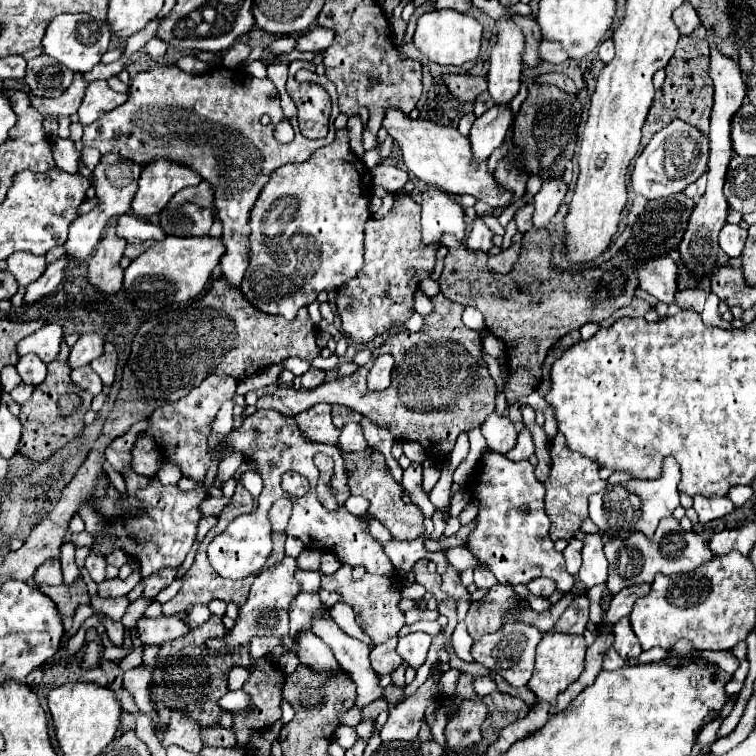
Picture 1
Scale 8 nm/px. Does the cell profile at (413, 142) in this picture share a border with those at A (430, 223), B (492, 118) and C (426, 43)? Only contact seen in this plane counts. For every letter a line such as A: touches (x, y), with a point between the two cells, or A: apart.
A: touches (443, 191)
B: touches (473, 154)
C: apart

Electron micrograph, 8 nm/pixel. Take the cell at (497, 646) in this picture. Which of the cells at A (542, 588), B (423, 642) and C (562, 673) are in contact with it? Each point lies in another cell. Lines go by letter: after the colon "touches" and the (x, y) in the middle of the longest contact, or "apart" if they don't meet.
A: apart
B: apart
C: touches (534, 659)

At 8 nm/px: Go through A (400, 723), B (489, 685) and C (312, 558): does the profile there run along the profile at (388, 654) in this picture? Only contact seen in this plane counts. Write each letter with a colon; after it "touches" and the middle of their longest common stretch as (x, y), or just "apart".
A: apart
B: apart
C: apart

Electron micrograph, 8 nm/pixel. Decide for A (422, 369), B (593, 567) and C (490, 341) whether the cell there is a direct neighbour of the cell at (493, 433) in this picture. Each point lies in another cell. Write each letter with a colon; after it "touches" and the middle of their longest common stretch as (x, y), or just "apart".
A: touches (486, 418)
B: apart
C: apart

